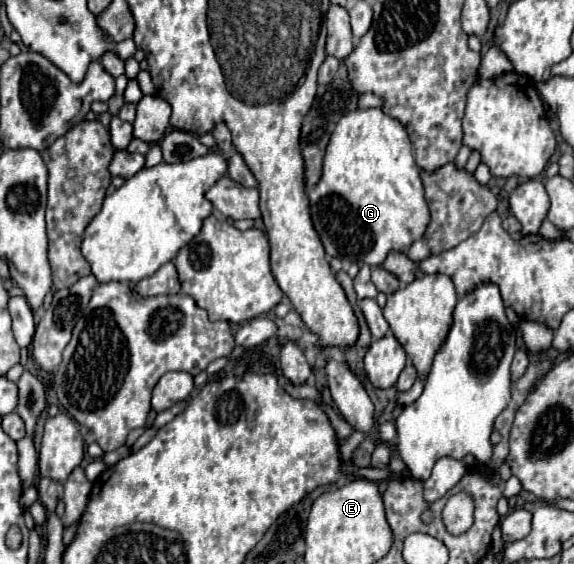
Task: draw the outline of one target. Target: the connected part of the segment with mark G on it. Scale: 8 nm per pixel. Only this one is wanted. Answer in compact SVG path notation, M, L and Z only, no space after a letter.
M369 108L369 110L353 110L353 112L347 112L339 122L337 122L337 128L333 130L331 134L331 140L327 144L327 152L325 152L325 160L323 160L323 176L319 180L319 184L309 192L309 202L311 202L311 216L313 216L313 226L325 246L325 252L329 256L335 256L335 258L347 258L349 262L357 262L361 264L361 260L369 266L381 266L381 262L387 258L389 252L393 250L399 250L399 252L405 252L407 246L411 246L411 242L415 242L415 238L421 238L425 234L425 228L427 228L427 222L429 222L429 208L427 208L427 202L425 202L425 196L423 196L423 184L421 184L421 172L415 164L415 158L413 158L413 150L411 150L411 142L409 142L409 136L405 132L405 128L391 116L387 116L383 110L379 108Z

